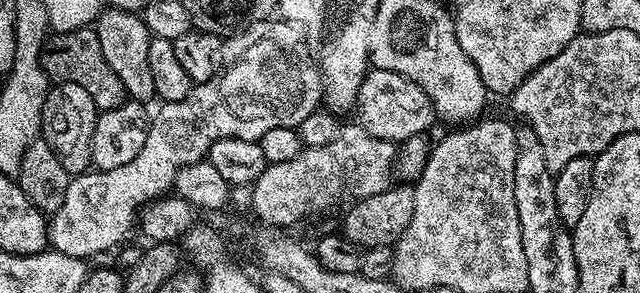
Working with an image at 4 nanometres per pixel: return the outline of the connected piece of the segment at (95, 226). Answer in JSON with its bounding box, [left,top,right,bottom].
[48,17,323,260]

